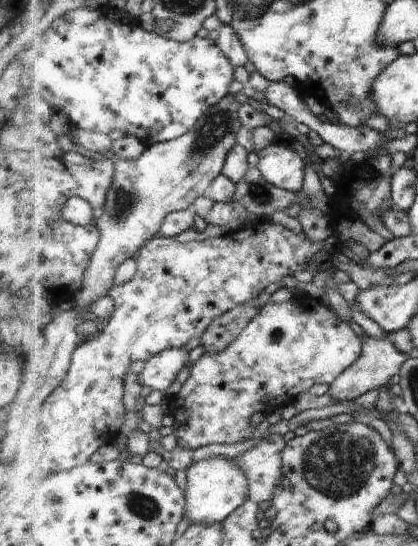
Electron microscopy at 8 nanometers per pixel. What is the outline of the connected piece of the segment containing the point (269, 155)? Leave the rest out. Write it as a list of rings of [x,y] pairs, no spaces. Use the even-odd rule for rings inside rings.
[[[272,142],[269,147],[262,149],[258,154],[261,158],[259,168],[273,185],[294,192],[302,190],[304,180],[306,180],[306,159],[302,158],[294,148]]]

